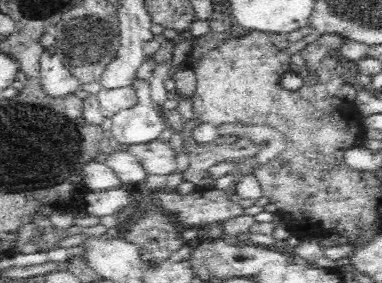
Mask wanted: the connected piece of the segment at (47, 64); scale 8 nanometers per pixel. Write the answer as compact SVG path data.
M51 47L41 54L39 61L42 91L46 96L56 98L79 90L82 85L68 73L57 52Z

